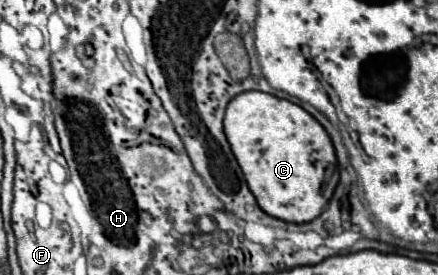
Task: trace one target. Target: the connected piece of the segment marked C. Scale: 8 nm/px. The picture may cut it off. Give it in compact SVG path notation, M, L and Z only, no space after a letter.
M245 91L231 99L225 113L225 135L259 207L287 223L313 221L325 209L337 157L323 125L297 103L263 91Z

